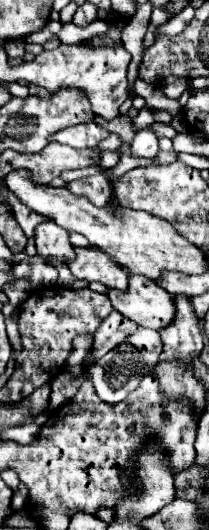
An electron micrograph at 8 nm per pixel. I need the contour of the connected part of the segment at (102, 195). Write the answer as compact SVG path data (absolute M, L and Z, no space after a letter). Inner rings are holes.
M96 174L96 176L90 176L90 178L80 178L80 180L68 182L66 186L74 194L88 196L96 206L104 206L112 198L112 188L110 188L110 182L104 174Z

